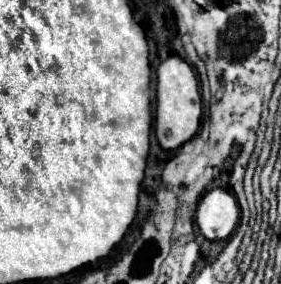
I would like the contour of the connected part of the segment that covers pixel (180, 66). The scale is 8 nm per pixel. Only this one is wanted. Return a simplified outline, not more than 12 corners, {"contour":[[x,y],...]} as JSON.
{"contour":[[190,64],[158,68],[156,138],[176,150],[200,128],[202,96]]}

